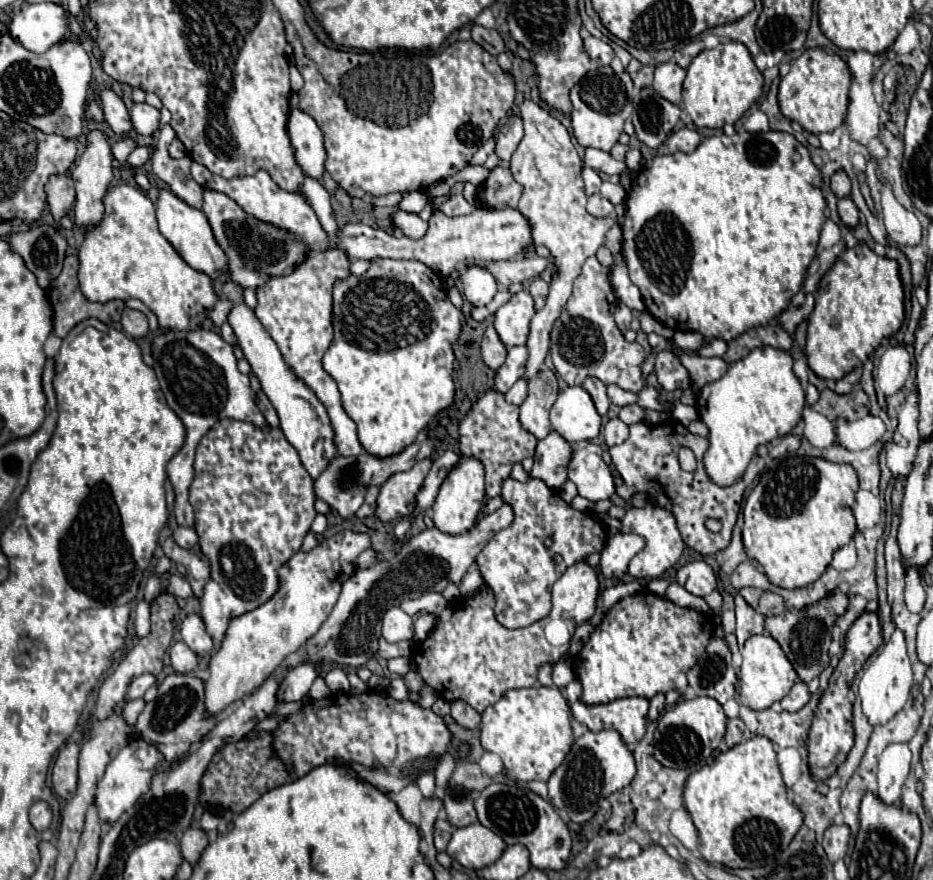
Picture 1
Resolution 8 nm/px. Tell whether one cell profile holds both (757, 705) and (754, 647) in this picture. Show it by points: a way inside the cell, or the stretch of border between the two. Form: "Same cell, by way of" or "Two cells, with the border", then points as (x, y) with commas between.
Same cell, by way of (762, 700), (770, 672)

